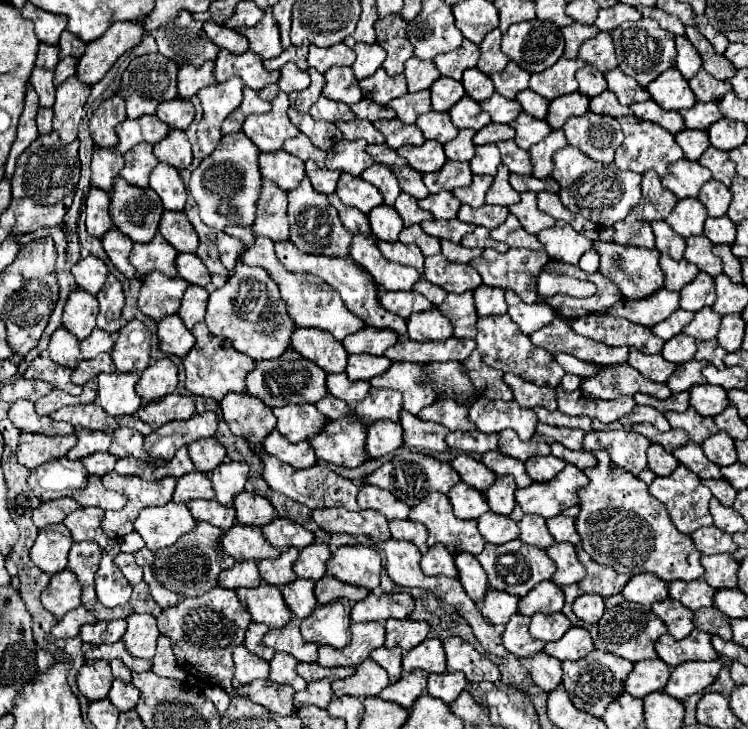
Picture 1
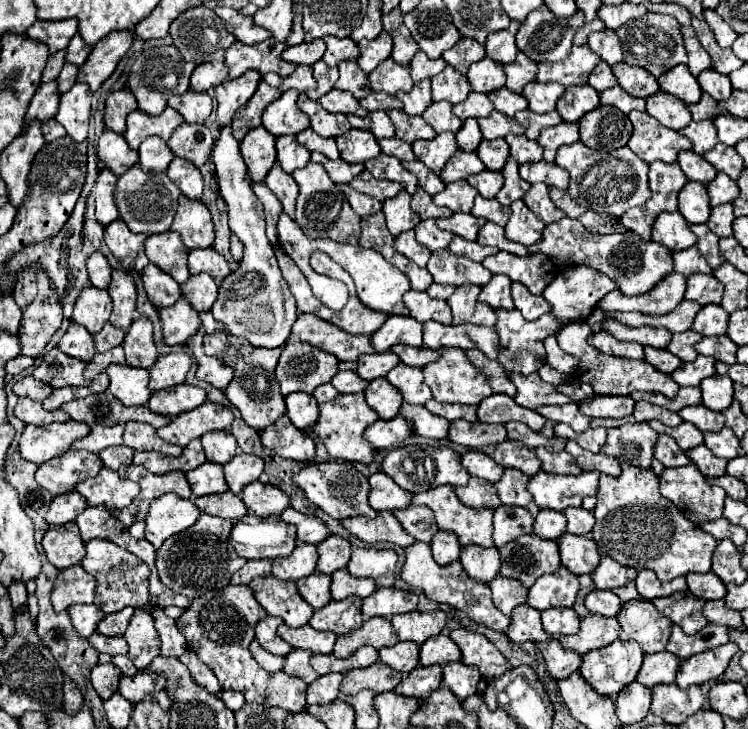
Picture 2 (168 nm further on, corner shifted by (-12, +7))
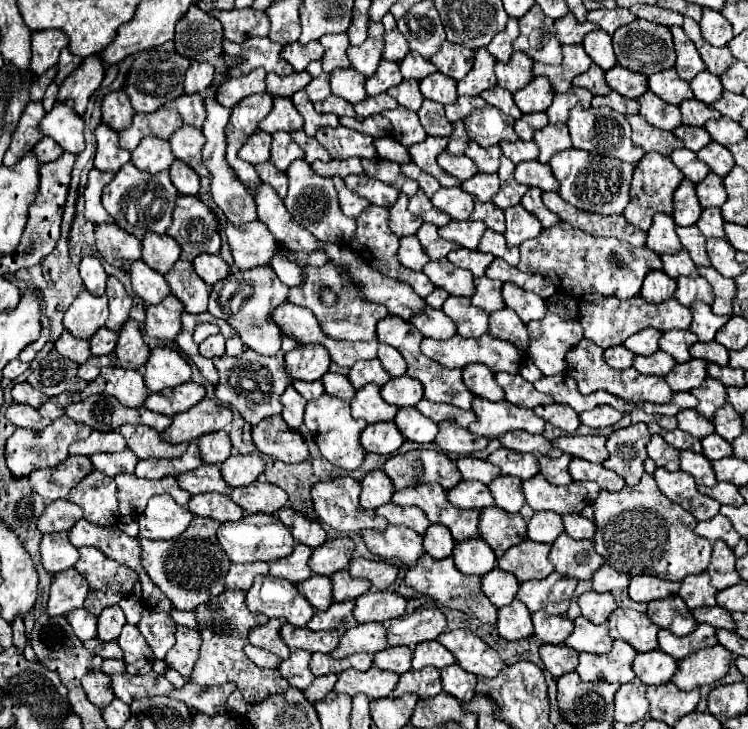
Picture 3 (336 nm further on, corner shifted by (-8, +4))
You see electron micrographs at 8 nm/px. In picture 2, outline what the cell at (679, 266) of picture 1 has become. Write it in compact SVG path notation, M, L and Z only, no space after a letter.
M696 247L676 251L676 253L672 253L672 259L674 259L674 271L678 271L686 277L690 277L694 273L706 273L706 275L712 273L712 267L704 261L704 257L700 255L700 251Z

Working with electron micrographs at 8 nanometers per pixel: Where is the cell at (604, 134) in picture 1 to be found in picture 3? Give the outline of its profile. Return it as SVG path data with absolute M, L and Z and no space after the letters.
M608 106L588 108L588 110L572 108L568 128L570 128L574 148L580 148L580 150L586 150L586 152L592 152L592 154L602 154L602 156L616 156L616 158L632 162L632 164L636 164L640 160L640 156L644 156L644 152L640 148L632 146L630 124L626 120L626 116L614 112Z

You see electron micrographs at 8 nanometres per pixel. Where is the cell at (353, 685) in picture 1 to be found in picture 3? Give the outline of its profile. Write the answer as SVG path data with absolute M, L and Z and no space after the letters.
M376 666L372 670L366 670L366 672L348 668L346 672L340 674L340 678L334 686L334 692L348 694L348 696L366 694L374 700L374 698L390 696L396 682L398 682L398 674L388 672L388 670L380 670Z

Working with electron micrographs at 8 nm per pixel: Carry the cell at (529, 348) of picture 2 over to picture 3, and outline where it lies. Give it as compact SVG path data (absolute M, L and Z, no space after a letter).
M512 308L490 314L490 334L498 336L500 340L508 340L510 344L516 344L516 348L520 348L522 360L528 358L528 330L526 324L516 316L516 312L512 312Z

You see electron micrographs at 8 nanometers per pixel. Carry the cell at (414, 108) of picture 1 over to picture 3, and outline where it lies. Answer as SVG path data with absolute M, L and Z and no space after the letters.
M404 80L402 84L398 84L398 88L392 88L388 94L392 98L396 98L400 106L404 106L404 108L408 108L412 112L418 112L420 106L422 106L422 100L424 100L416 80Z

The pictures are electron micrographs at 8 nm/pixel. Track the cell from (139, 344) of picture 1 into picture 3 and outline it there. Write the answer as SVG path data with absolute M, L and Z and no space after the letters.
M128 320L124 324L124 328L120 330L120 338L116 344L116 356L118 356L118 364L122 368L138 370L140 366L146 364L146 360L150 356L150 348L144 342L140 326L134 320Z

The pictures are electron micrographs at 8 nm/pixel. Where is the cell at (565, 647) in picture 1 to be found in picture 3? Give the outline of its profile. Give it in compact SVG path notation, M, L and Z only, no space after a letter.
M586 618L574 620L574 632L566 638L566 644L576 652L590 652L590 654L608 654L612 648L612 636L608 632L608 624L592 624Z

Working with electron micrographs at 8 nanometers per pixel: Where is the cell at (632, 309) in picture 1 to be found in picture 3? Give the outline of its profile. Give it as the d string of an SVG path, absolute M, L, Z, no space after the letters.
M652 270L644 278L644 286L640 290L640 296L648 304L658 304L658 302L672 298L676 288L678 288L678 282L674 278L670 278L664 270Z

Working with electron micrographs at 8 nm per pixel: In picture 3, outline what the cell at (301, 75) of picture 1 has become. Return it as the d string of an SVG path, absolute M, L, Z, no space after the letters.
M294 72L290 76L278 76L278 74L268 74L266 76L266 92L272 96L286 96L290 98L294 92L306 88L310 82L310 74L304 72Z

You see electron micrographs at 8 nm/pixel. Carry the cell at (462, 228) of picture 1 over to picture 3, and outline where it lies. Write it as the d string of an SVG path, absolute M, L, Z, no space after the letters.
M452 220L450 224L438 228L438 232L440 232L442 238L452 240L452 242L468 248L468 250L472 250L472 248L478 246L484 230L486 230L484 222L472 222L472 220L464 220L464 222Z

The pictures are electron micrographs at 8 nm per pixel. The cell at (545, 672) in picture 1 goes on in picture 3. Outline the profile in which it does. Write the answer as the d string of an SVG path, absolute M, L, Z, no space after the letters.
M542 644L540 646L540 658L546 666L546 670L556 678L562 674L574 672L578 664L578 652L574 648L568 648L566 644Z

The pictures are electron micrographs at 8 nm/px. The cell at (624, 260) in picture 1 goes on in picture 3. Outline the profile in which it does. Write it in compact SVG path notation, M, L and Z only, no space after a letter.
M558 222L556 226L544 228L540 236L520 244L520 254L522 258L518 270L548 276L558 284L558 290L570 292L572 296L598 292L604 296L616 296L618 300L628 300L638 296L644 276L650 270L662 268L660 256L646 246L636 248L616 238L594 238L570 226L568 222Z

